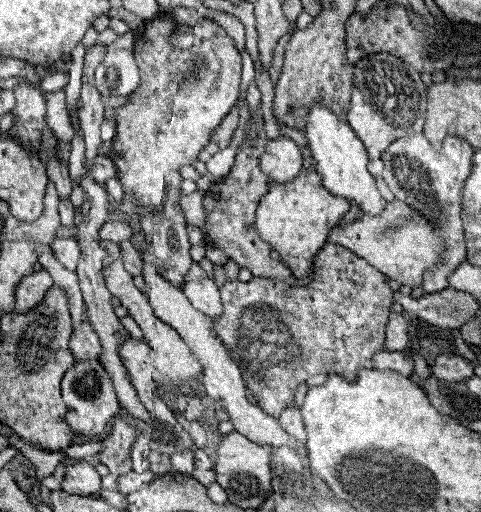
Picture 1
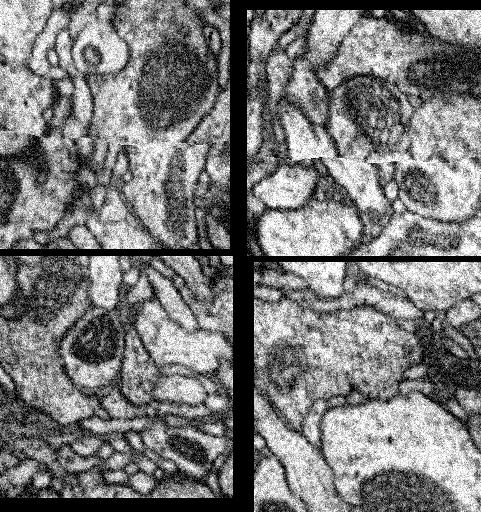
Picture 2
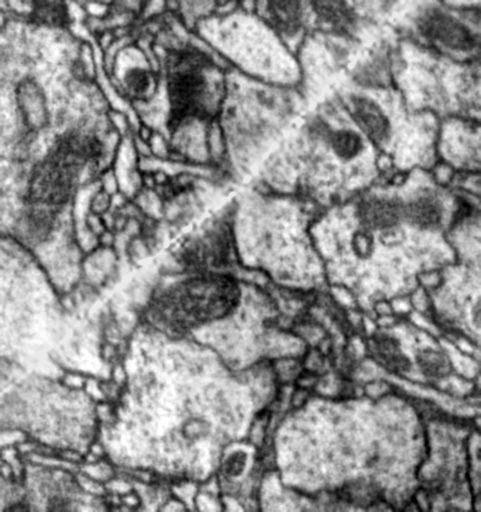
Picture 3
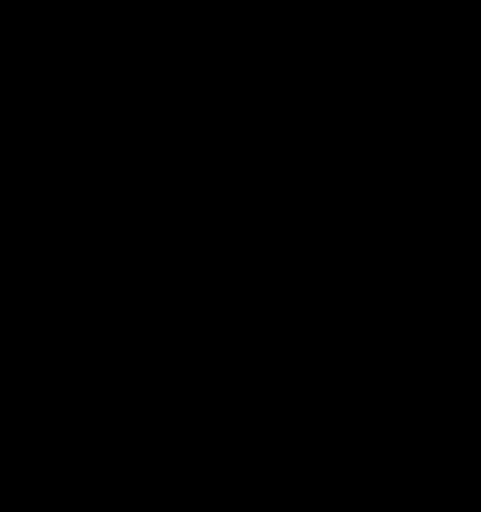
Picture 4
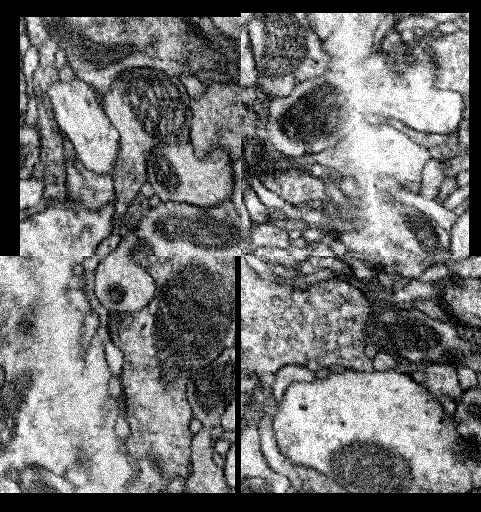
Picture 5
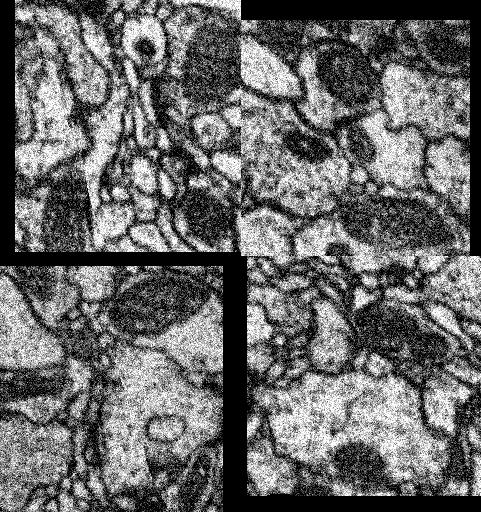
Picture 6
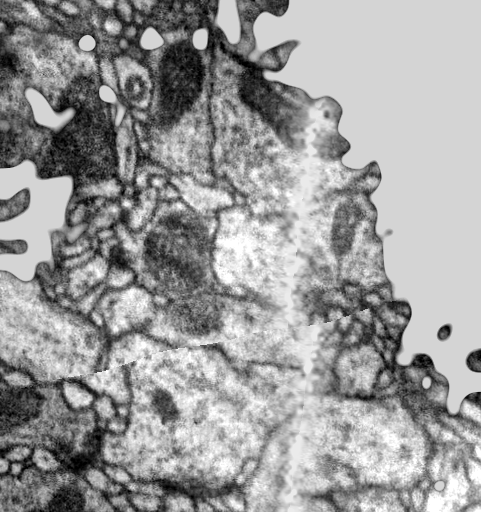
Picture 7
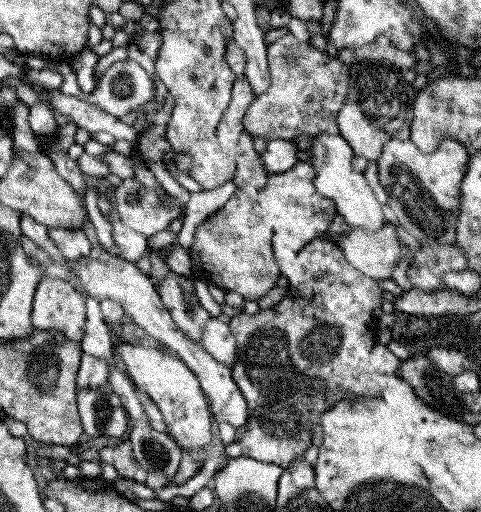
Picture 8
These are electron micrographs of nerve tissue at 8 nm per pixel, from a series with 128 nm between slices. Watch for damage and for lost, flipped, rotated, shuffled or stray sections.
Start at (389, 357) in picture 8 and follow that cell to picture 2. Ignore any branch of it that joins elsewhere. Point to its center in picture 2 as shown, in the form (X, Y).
(426, 387)

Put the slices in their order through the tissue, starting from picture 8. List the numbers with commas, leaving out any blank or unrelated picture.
8, 1, 2, 5, 6, 3, 7

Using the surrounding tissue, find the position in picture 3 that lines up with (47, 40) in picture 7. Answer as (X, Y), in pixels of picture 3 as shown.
(55, 36)

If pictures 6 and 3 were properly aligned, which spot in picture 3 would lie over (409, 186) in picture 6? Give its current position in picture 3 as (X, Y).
(431, 175)

